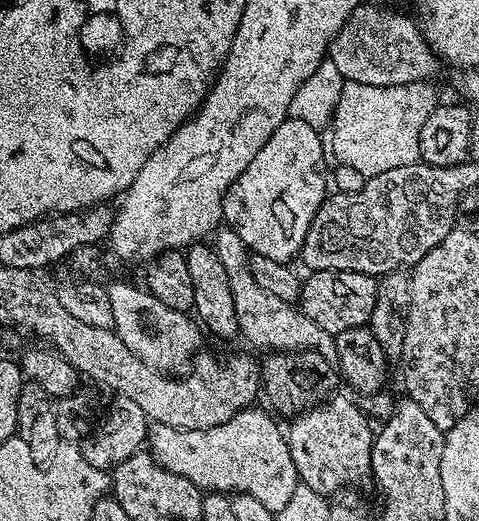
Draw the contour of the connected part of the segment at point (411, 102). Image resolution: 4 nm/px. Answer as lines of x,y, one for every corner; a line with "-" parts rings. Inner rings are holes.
344,81
339,103
330,121
335,157
349,168
357,168
364,179
420,161
421,124
435,111
437,99
430,81
407,86
370,87
369,84

